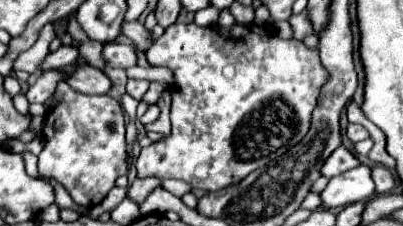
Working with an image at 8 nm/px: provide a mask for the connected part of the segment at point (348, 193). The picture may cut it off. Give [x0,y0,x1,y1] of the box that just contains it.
[321,165,375,209]

